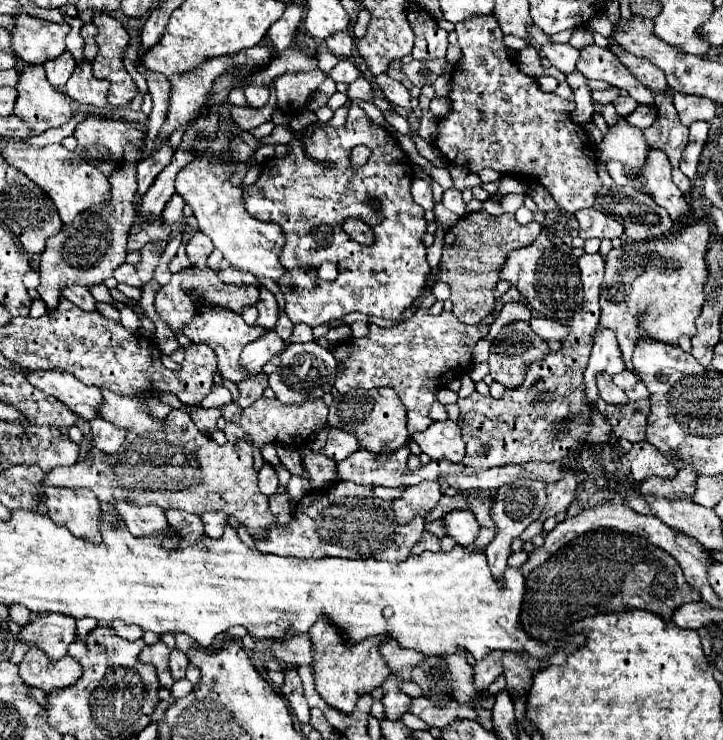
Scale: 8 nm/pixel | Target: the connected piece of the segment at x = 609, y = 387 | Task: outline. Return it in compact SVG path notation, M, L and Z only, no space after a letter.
M599 373L599 377L597 377L597 389L599 389L599 395L603 397L605 403L619 405L623 401L629 401L627 395L611 381L611 375L607 375L607 373Z

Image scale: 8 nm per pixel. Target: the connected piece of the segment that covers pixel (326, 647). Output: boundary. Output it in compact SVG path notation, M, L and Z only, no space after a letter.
M317 621L309 631L309 639L313 645L311 667L315 673L315 689L329 707L341 713L353 713L357 699L381 687L381 683L389 677L387 665L383 665L383 657L379 657L379 645L385 637L373 637L355 645L347 645L343 643L339 629L327 625L327 621Z

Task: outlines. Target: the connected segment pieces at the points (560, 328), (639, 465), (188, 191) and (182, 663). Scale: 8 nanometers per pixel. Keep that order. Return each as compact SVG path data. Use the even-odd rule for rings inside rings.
M529 319L529 327L531 327L539 337L543 337L545 341L549 341L549 339L561 341L561 337L567 335L567 327L565 327L565 325L559 325L559 323L549 321L549 319Z
M649 441L633 443L633 449L627 453L627 459L631 463L631 481L635 485L641 485L651 475L671 479L675 471L675 467L667 463L663 453L659 453Z
M221 121L217 131L217 139L195 139L189 147L191 153L197 153L195 159L177 173L175 177L175 193L185 199L185 203L193 209L193 215L199 221L201 233L205 233L215 249L223 253L223 257L237 269L253 273L255 277L279 279L285 275L285 269L279 265L279 247L281 247L281 229L279 225L271 225L265 221L257 221L251 217L243 205L243 189L231 183L235 161L229 153L229 141L237 137L237 127L233 121ZM213 161L219 161L213 165ZM229 161L229 163L223 163Z
M173 649L173 651L171 651L171 661L169 661L173 681L177 681L177 679L183 679L183 677L185 677L185 669L187 669L187 665L189 665L187 655L181 655L181 651Z

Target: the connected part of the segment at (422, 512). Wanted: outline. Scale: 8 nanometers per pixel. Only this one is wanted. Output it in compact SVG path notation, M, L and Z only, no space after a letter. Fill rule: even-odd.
M421 481L407 487L401 499L393 501L393 511L399 523L409 523L413 517L427 517L441 499L441 487L437 481Z

